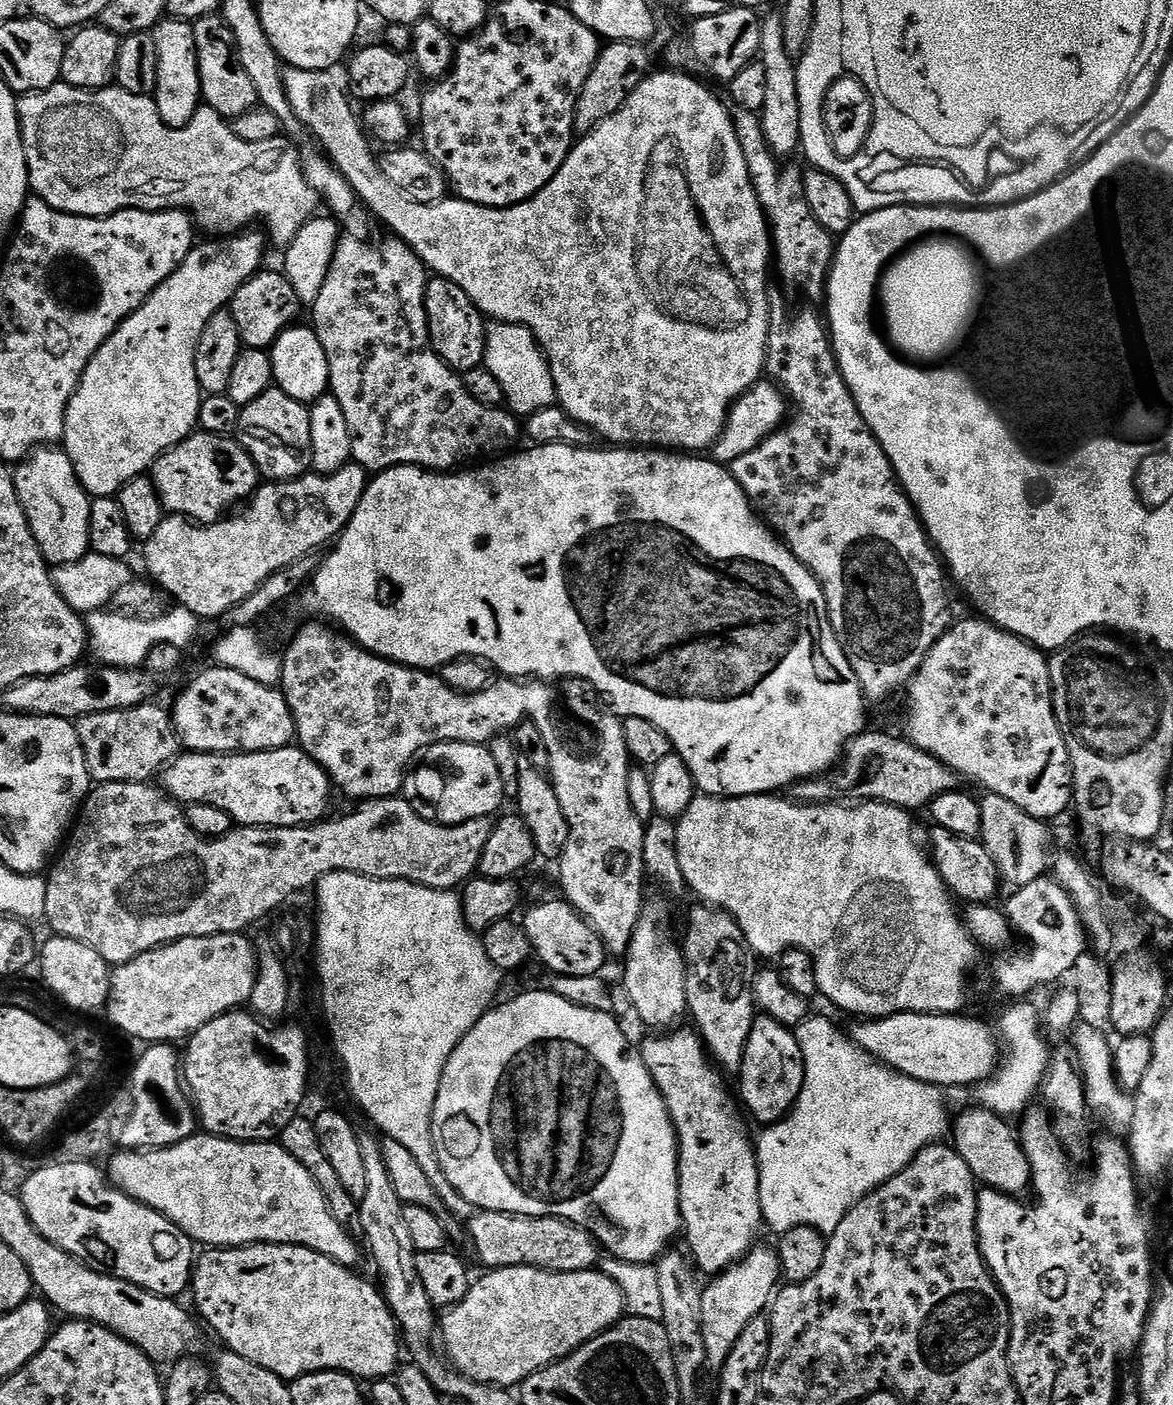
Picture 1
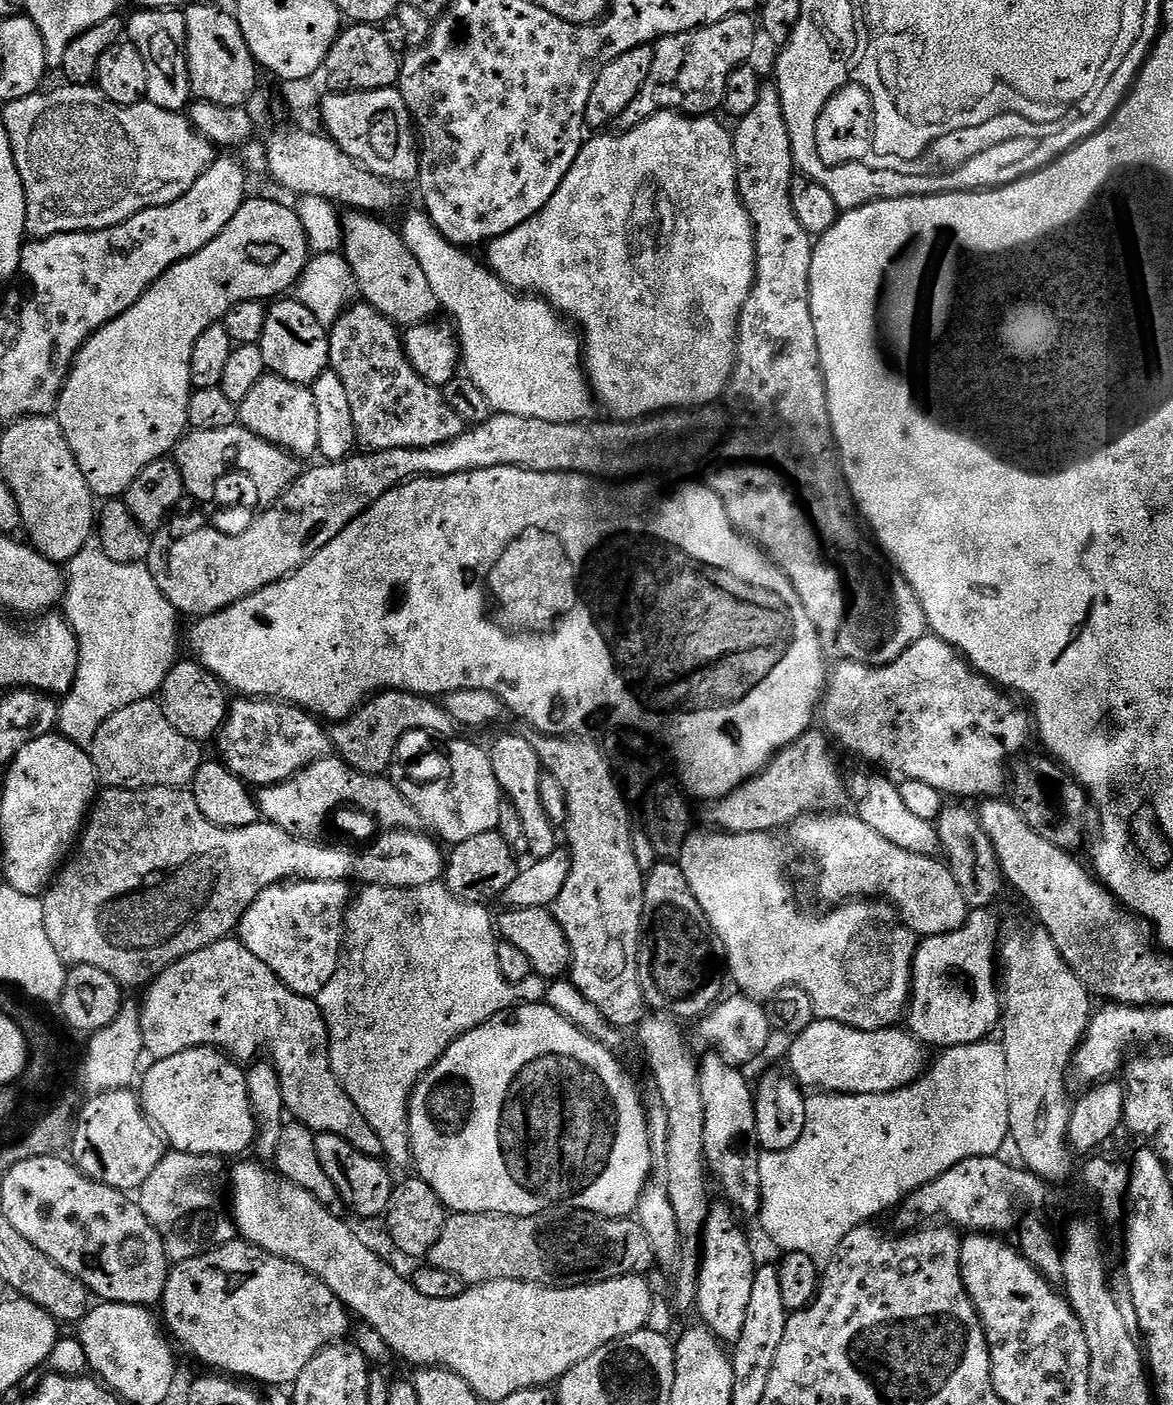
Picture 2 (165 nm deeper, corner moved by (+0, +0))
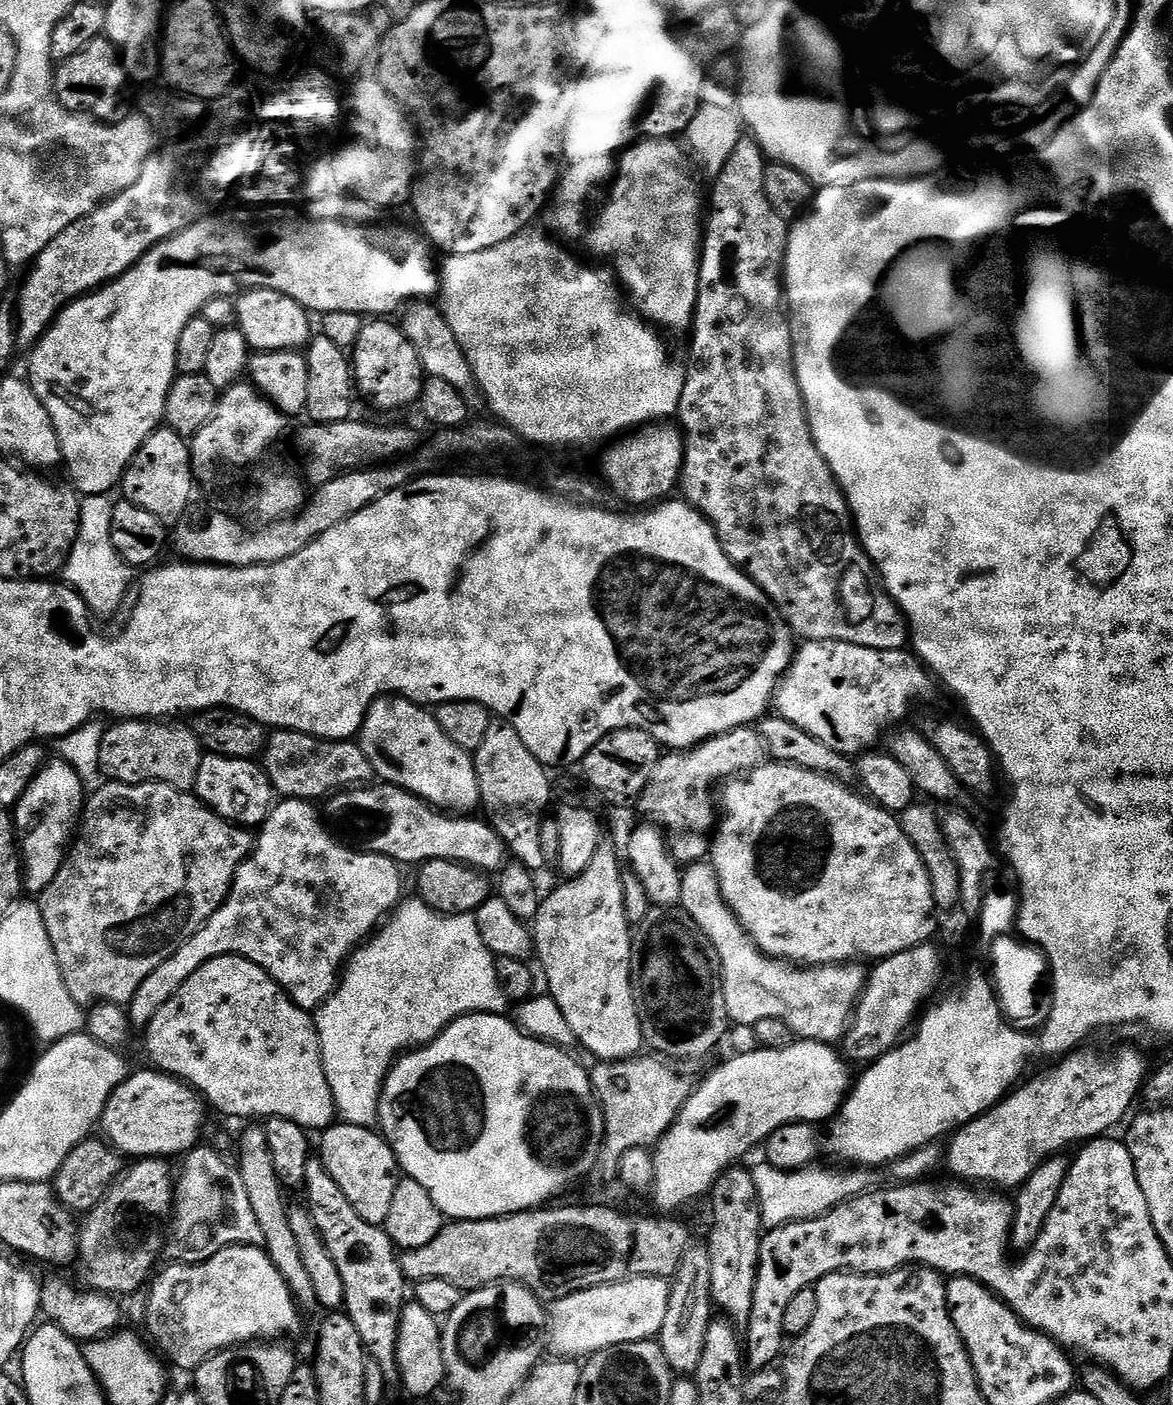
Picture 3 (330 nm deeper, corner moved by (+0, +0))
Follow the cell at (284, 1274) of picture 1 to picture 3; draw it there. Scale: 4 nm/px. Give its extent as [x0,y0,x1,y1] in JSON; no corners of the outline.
[147,1244,301,1370]

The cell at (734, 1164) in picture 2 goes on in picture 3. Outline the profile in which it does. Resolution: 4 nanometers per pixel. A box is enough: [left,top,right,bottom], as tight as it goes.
[706,1166,765,1326]

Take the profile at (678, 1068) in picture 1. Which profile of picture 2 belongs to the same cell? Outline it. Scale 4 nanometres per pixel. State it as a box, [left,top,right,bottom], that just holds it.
[695,1202,758,1346]

